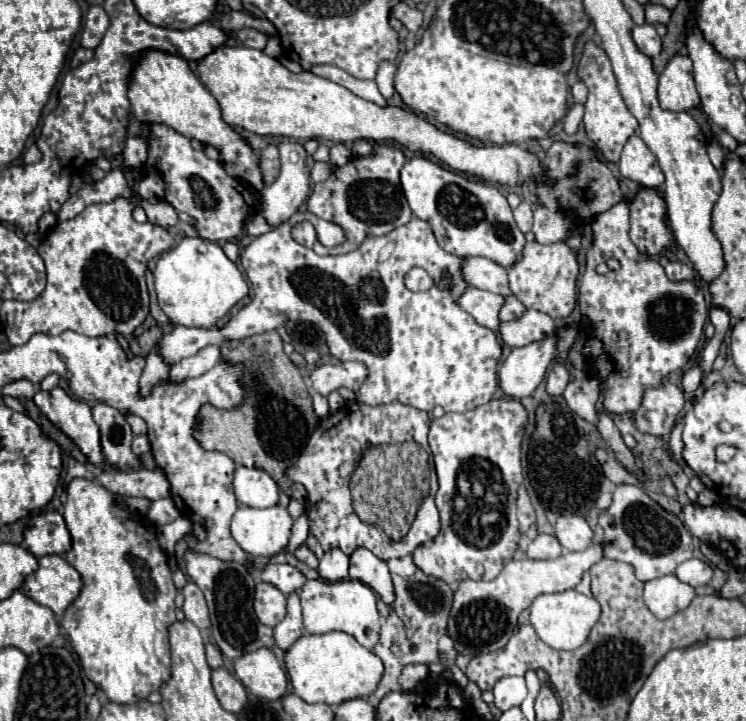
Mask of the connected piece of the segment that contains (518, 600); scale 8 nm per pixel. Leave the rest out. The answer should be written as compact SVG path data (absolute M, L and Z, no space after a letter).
M591 545L579 553L559 555L557 559L537 561L537 559L511 559L505 563L503 571L493 581L461 581L459 589L455 591L453 609L449 615L447 633L455 641L455 649L461 655L479 655L491 653L509 641L513 631L517 629L517 617L525 611L537 595L543 593L559 593L567 589L575 589L585 571L603 559L603 547Z

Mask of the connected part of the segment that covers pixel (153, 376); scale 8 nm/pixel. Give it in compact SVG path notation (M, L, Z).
M153 347L151 353L147 355L147 365L145 365L145 371L141 375L141 395L149 395L151 387L157 385L159 381L163 379L169 379L169 365L165 363L165 359L161 357L161 347Z

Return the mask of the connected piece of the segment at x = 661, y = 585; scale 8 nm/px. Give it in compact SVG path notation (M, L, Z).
M665 575L645 583L645 605L657 619L669 619L677 611L687 609L691 599L695 597L695 589L687 583L681 583L675 575Z

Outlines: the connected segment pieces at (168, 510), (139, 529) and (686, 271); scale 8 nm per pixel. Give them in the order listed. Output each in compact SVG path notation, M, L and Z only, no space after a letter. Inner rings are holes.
M157 499L151 503L149 507L149 513L147 513L147 519L151 523L155 523L157 527L165 525L165 523L171 523L179 517L179 511L175 507L175 503L171 499Z
M73 479L67 487L63 519L71 533L71 549L65 553L65 561L79 571L83 589L67 607L61 627L67 631L71 647L89 681L93 681L111 703L129 705L147 699L149 693L159 691L161 683L171 677L167 627L175 621L175 585L171 581L167 555L159 547L157 535L143 527L129 509L115 505L115 499L121 497L95 481Z
M671 261L671 263L667 263L665 273L667 273L669 281L673 281L673 283L689 281L689 279L693 279L693 277L695 277L695 271L693 271L689 265L681 263L681 261Z

